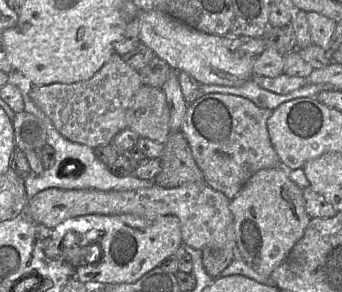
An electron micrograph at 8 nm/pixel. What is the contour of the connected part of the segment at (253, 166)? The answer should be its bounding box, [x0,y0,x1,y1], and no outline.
[180,93,281,200]

